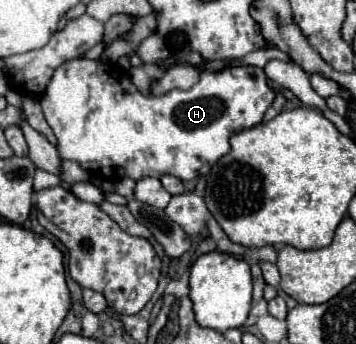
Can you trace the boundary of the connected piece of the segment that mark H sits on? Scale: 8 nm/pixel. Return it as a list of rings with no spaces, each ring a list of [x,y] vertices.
[[[72,59],[54,71],[54,81],[48,83],[40,105],[48,125],[56,135],[56,149],[62,159],[76,161],[92,175],[110,179],[112,175],[130,177],[134,181],[144,177],[174,175],[182,181],[206,175],[210,167],[230,151],[228,139],[236,131],[258,125],[266,109],[274,101],[274,91],[266,83],[264,69],[258,67],[228,67],[218,73],[202,71],[192,89],[172,89],[164,95],[142,95],[128,73],[110,63],[92,59]]]

